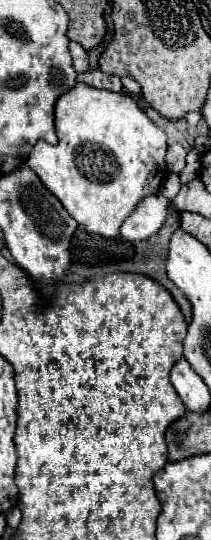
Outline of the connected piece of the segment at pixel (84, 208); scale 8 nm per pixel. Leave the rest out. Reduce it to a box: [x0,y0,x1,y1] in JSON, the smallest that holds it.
[26,85,168,239]

